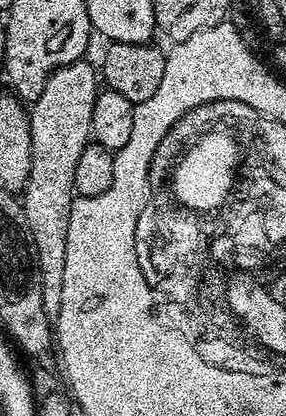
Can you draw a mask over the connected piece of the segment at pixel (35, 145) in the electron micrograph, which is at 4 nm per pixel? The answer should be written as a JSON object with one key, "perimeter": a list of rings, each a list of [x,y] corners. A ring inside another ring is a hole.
{"perimeter":[[[80,60],[57,68],[49,76],[45,84],[45,92],[37,96],[35,102],[30,103],[29,117],[31,119],[31,167],[29,180],[21,191],[21,205],[31,239],[35,245],[35,259],[41,276],[41,300],[45,304],[48,318],[54,320],[59,317],[61,308],[61,284],[65,284],[65,244],[69,244],[69,212],[75,194],[73,171],[77,169],[77,160],[81,152],[92,141],[91,121],[93,120],[93,104],[97,93],[97,70]]]}

